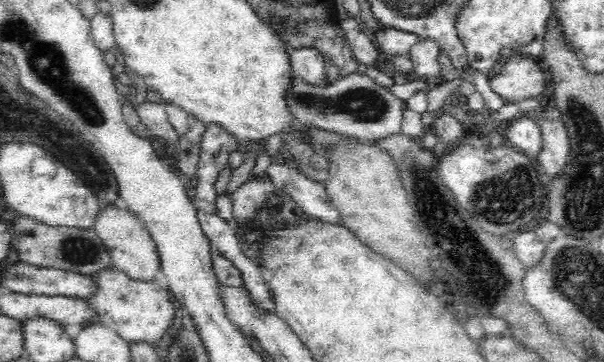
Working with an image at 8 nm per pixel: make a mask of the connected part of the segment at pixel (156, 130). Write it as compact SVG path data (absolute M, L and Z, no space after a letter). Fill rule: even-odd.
M144 101L136 106L136 111L151 136L161 136L169 144L176 144L179 141L180 136L176 128L170 125L163 104Z

